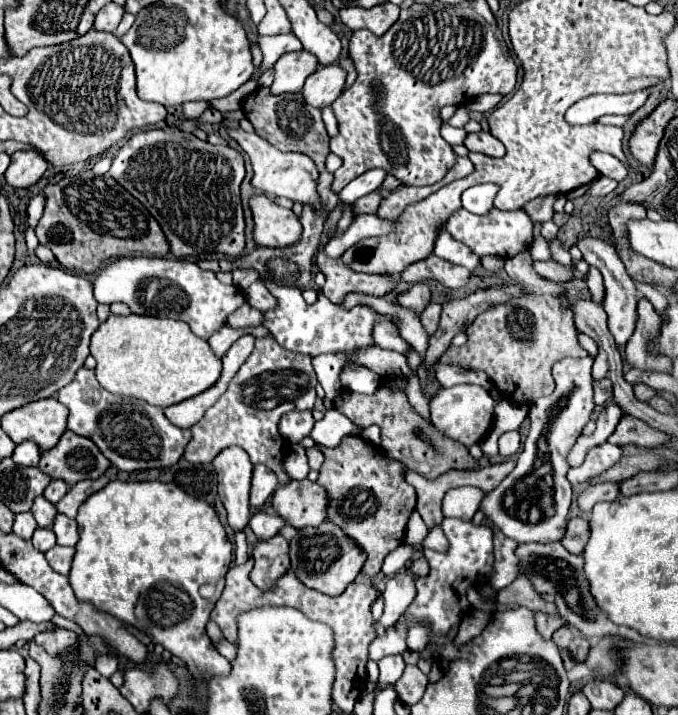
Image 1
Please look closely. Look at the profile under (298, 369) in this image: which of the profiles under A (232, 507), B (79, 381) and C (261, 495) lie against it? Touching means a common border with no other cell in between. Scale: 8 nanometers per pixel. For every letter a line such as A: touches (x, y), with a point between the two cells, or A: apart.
A: touches (237, 446)
B: touches (188, 442)
C: touches (269, 470)

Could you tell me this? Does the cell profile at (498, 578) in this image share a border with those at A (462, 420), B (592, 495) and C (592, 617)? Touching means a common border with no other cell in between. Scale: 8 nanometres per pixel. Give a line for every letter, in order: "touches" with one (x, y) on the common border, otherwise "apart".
A: apart
B: apart
C: touches (517, 558)

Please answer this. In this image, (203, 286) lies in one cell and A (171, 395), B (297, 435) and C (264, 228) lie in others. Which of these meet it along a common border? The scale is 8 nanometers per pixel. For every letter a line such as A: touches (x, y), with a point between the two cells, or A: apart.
A: touches (173, 319)
B: apart
C: apart

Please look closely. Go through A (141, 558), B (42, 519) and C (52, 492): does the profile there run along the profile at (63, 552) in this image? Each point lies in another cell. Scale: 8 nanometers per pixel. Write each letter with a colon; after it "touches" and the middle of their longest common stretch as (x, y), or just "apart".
A: touches (72, 560)
B: apart
C: apart

